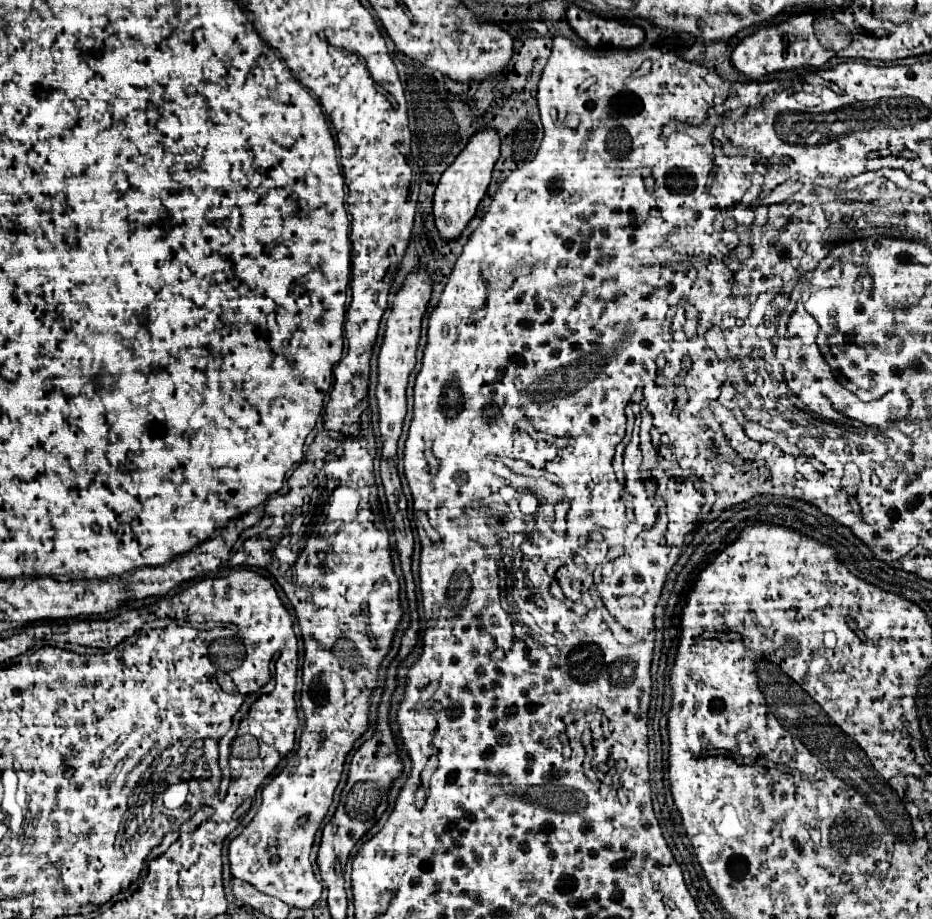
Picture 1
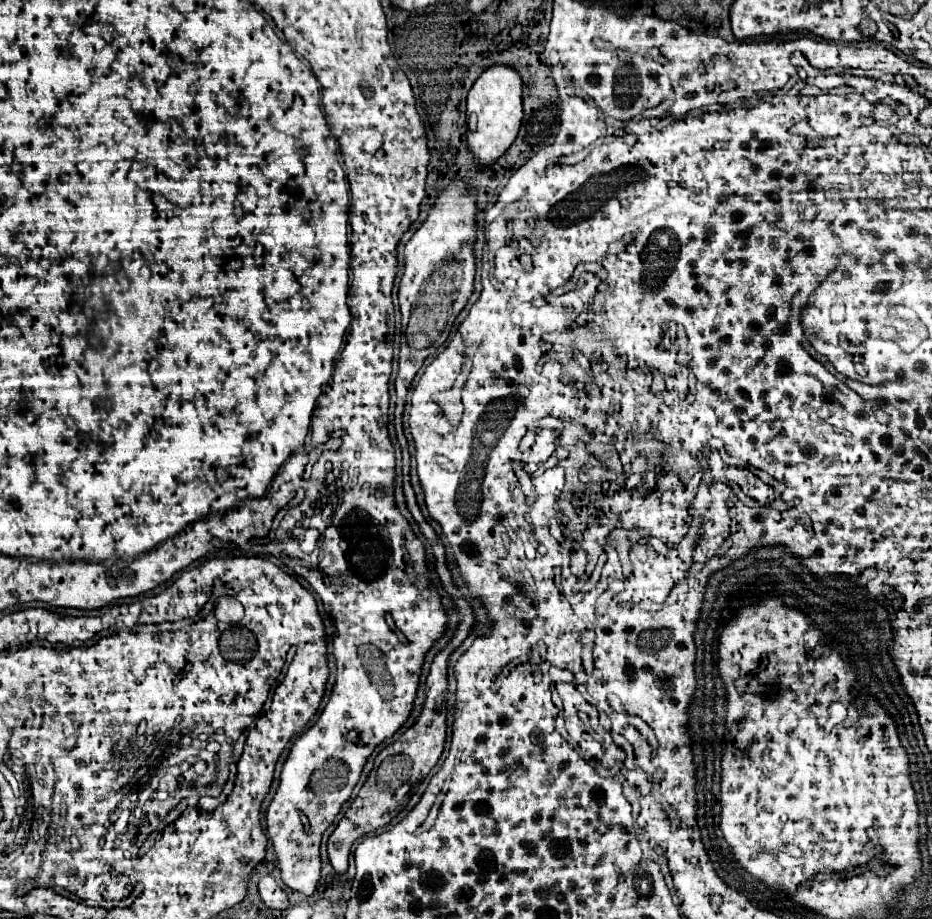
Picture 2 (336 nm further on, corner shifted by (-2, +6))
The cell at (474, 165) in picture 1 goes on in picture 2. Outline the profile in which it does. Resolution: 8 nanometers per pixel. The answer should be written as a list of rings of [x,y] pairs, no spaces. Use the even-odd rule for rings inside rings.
[[[508,65],[488,67],[468,93],[468,151],[484,169],[496,163],[512,145],[522,121],[522,81]]]

